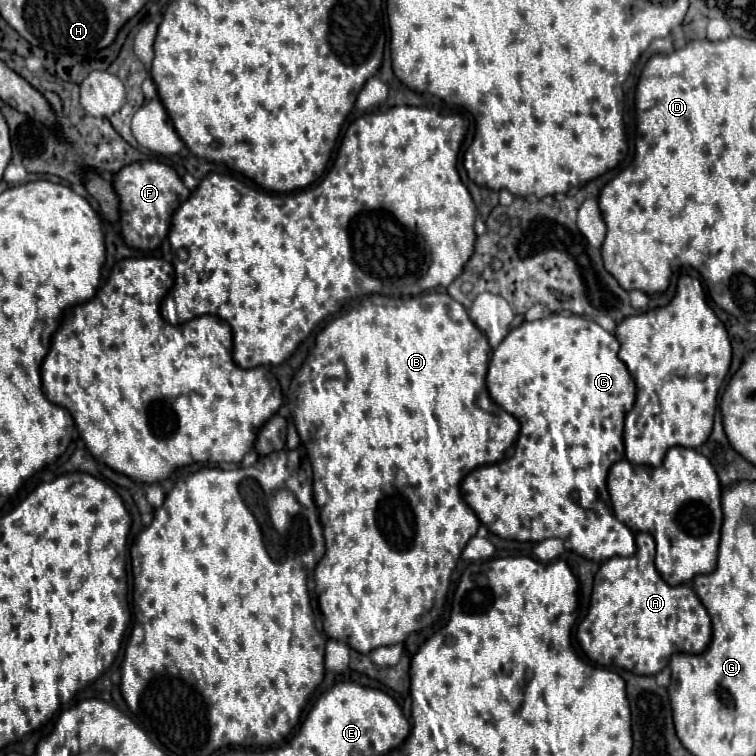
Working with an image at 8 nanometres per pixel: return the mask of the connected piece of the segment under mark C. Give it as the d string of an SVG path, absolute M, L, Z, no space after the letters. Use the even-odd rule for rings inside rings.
M552 313L544 319L536 319L536 321L524 321L520 327L512 329L504 339L502 343L494 349L492 353L492 359L490 359L490 367L488 367L488 373L486 378L486 385L490 397L504 409L508 411L510 415L514 415L520 423L520 435L518 435L518 441L516 441L516 447L514 447L514 455L500 461L500 463L494 463L494 465L482 465L482 467L476 467L474 471L470 471L464 479L462 479L462 485L460 485L460 491L462 491L462 497L464 501L474 509L474 513L478 515L478 519L496 535L504 537L504 539L516 539L516 541L532 541L532 543L538 543L538 541L544 541L544 539L550 539L550 537L558 537L562 539L564 547L586 557L586 559L592 559L592 561L606 561L610 557L632 557L632 553L636 553L636 543L634 543L634 533L624 525L620 523L614 513L612 513L612 505L610 505L610 495L608 495L608 489L606 489L606 475L608 475L608 469L624 459L624 443L622 443L622 429L624 429L624 417L628 413L628 409L632 409L632 401L636 399L636 385L628 373L628 367L618 359L618 349L620 349L620 343L616 341L616 337L608 331L604 331L598 323L594 321L586 321L584 317L580 315L562 315L562 313Z

